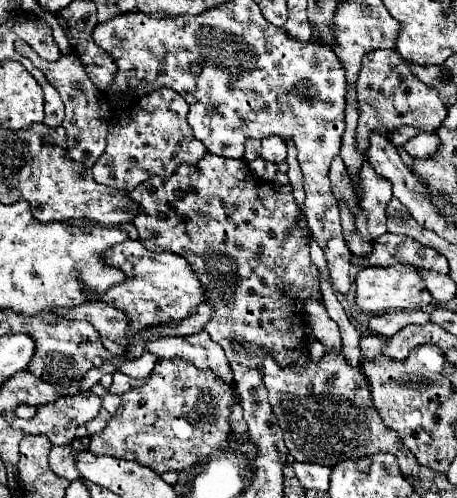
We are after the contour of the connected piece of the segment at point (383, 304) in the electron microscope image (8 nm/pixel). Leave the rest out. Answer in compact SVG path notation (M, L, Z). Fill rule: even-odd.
M395 264L395 266L367 266L359 270L355 278L355 304L365 314L383 314L389 310L421 310L431 302L431 294L423 288L423 280L419 278L415 268Z

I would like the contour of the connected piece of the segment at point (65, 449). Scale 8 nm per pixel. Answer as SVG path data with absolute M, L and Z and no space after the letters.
M53 446L49 454L49 464L57 476L67 478L69 482L79 478L79 472L75 472L75 462L71 460L71 446Z

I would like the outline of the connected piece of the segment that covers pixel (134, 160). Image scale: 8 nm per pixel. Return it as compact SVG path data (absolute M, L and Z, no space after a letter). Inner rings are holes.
M161 88L143 96L135 106L121 112L121 118L111 120L107 132L107 148L93 166L93 176L99 184L107 184L121 192L135 188L151 176L169 176L183 162L197 164L207 148L195 140L187 124L187 102L175 90Z

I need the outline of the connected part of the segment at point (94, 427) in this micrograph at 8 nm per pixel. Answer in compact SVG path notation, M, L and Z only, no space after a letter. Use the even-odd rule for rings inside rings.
M101 408L99 410L99 414L93 418L93 420L89 420L87 422L87 432L89 434L95 434L95 432L101 432L103 428L105 428L105 424L107 424L107 420L111 418L111 414L105 410L105 408Z

